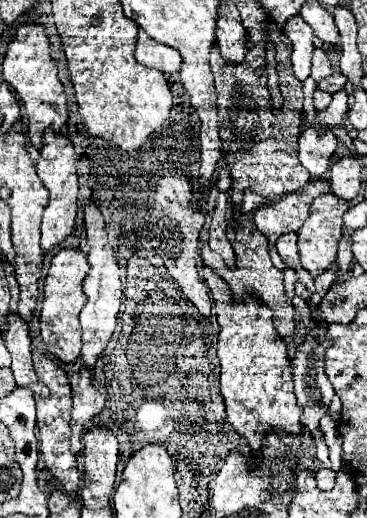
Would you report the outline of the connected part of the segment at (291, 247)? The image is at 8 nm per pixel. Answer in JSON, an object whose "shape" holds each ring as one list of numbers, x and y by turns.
{"shape":[[284,234,278,238,276,242,276,248,278,248,278,254,284,262,284,266,290,266,290,268,300,268,300,256,298,256,298,248,296,248,296,240,298,236,296,234]]}

